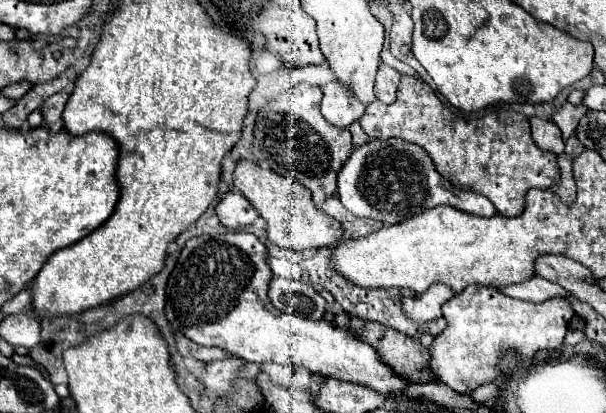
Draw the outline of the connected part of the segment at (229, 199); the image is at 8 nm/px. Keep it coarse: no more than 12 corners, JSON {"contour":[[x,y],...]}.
{"contour":[[225,193],[215,213],[235,231],[257,221],[259,213],[241,193]]}

